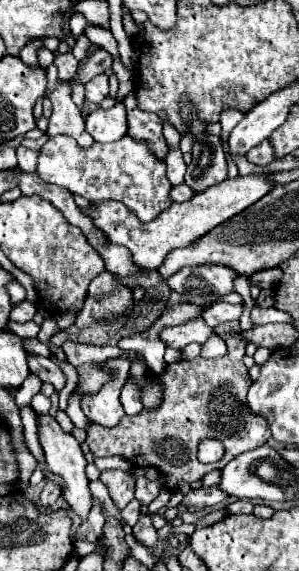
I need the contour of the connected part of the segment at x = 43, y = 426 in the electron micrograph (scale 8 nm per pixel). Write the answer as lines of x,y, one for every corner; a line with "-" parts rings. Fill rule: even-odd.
36,414
36,420
38,420
38,440
40,440
40,446
44,450
44,456
46,456
46,462
48,462
48,468
62,476
64,478
64,484
66,484
66,492
62,494
70,508
82,518
86,520
88,512
90,512
90,506
92,506
92,494
88,490
88,478
84,474
84,468
86,468
86,460
84,460
84,454
80,450
80,444
76,442
76,438
68,432
64,432
60,428
60,424
50,416
50,414

